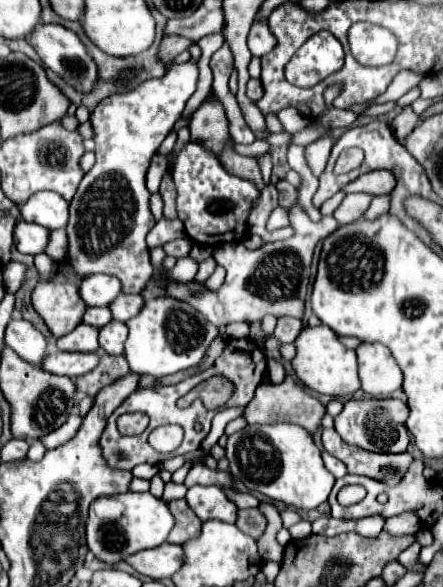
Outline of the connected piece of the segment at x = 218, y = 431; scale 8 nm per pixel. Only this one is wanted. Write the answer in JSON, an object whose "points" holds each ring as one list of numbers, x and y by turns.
{"points":[[235,407,218,411,212,420,209,434,201,443,201,448,208,453,211,447,214,446,224,434,227,423,241,416,244,413,244,409,244,407]]}

